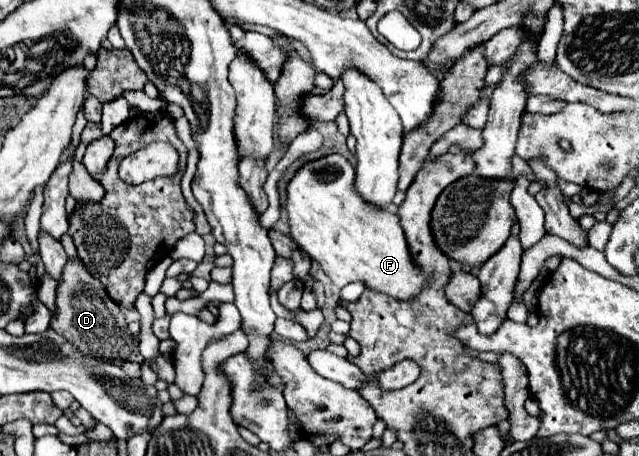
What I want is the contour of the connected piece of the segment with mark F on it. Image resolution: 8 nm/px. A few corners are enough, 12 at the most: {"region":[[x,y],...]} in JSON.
{"region":[[330,154],[288,184],[290,232],[344,288],[414,300],[400,216]]}

